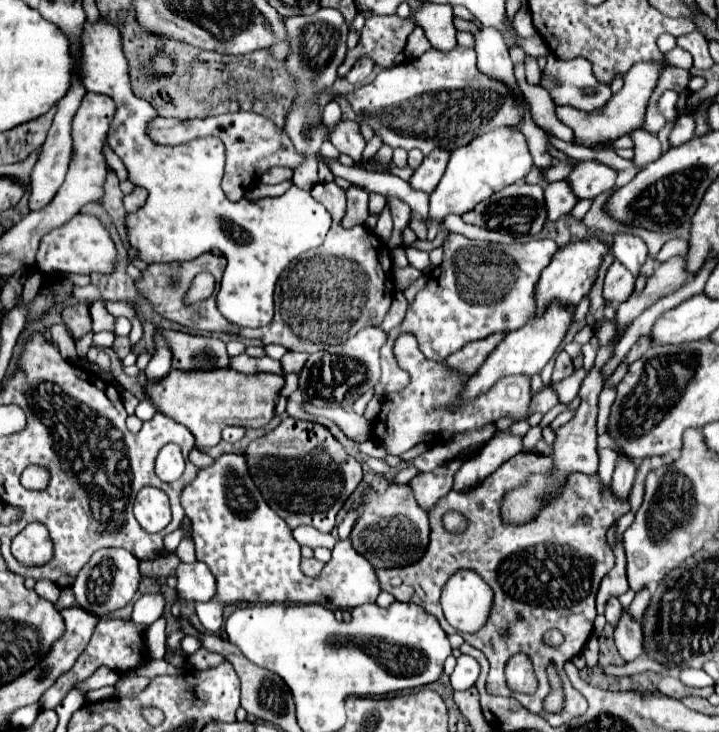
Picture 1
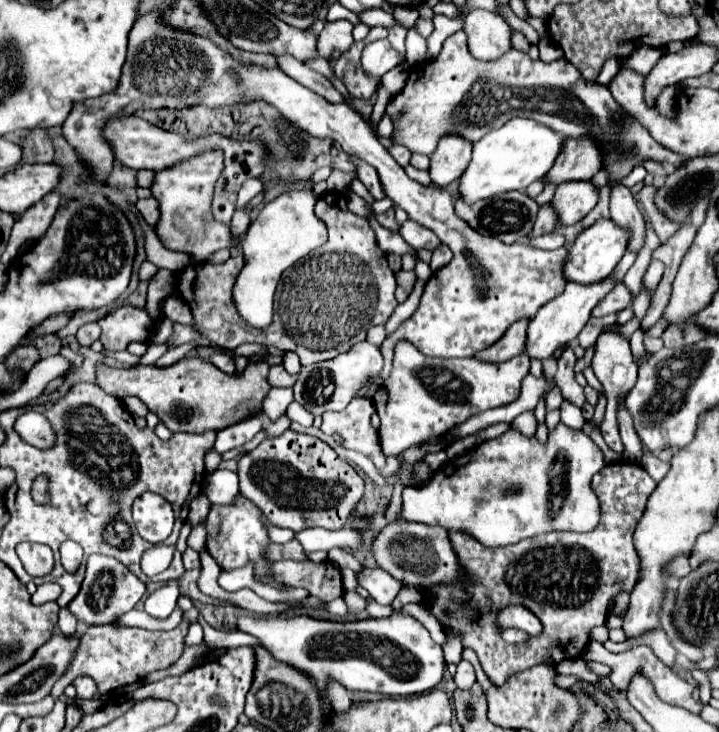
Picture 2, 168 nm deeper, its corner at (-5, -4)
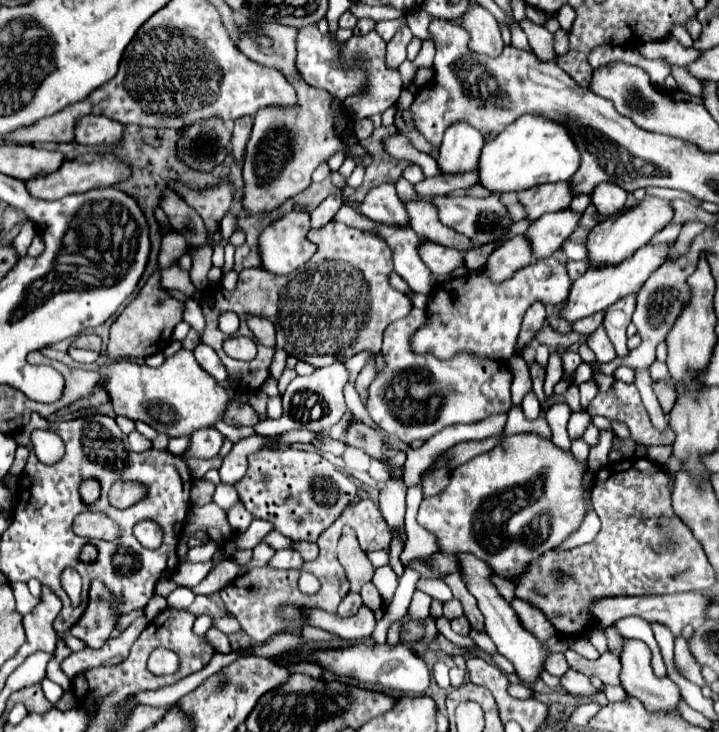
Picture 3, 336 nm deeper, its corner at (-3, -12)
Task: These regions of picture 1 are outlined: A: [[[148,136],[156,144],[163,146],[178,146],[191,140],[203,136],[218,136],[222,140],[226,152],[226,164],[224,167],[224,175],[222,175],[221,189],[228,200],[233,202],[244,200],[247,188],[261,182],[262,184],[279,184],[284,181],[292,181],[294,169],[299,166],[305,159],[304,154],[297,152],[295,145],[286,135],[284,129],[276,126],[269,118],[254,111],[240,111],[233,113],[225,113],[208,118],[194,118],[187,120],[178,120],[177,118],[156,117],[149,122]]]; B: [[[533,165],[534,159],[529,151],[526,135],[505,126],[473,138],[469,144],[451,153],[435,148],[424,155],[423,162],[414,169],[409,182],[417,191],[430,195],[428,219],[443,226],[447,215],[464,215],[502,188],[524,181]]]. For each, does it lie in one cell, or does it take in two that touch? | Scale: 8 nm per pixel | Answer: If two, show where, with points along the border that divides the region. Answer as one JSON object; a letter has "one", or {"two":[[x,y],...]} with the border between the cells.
{"A":{"two":[[293,169],[285,166],[270,167],[261,176],[260,181]]},"B":{"two":[[450,153],[440,180],[432,189],[430,195]]}}

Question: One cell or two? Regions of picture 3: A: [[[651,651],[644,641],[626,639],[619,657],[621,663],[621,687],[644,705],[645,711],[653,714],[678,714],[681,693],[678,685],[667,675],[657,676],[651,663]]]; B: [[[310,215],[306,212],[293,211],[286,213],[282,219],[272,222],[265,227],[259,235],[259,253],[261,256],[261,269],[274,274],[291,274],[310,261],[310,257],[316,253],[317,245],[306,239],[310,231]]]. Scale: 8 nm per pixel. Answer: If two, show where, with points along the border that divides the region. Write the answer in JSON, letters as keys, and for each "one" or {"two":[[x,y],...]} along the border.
{"A":"one","B":"one"}

